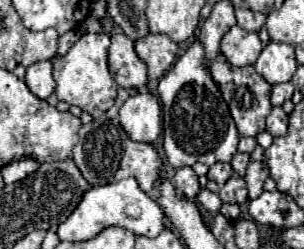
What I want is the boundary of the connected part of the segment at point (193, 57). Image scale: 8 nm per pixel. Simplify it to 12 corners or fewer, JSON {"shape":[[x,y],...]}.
{"shape":[[199,40],[159,80],[171,166],[231,162],[239,134]]}

